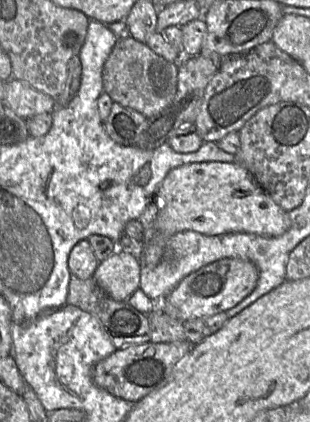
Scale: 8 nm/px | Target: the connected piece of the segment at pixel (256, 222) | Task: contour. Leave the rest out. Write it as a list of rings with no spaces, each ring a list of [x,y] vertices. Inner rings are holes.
[[[210,161],[176,167],[166,175],[160,184],[153,202],[158,208],[154,223],[155,233],[147,243],[143,243],[140,259],[142,264],[149,267],[155,267],[161,261],[167,241],[178,232],[190,230],[208,236],[245,232],[276,237],[285,233],[290,226],[288,212],[277,205],[252,174],[237,162]]]

